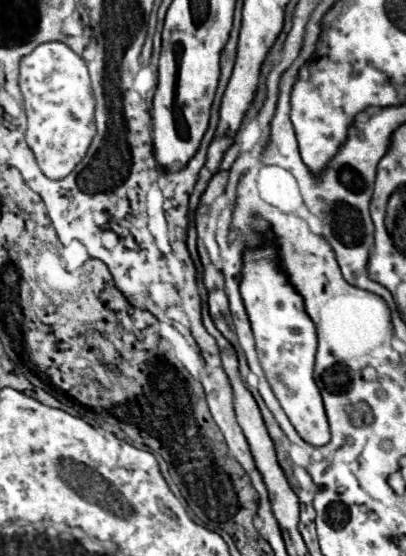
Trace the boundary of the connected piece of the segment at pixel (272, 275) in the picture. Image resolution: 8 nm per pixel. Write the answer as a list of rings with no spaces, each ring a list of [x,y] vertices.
[[[272,244],[244,254],[244,270],[240,294],[252,322],[256,338],[256,352],[266,374],[266,380],[290,418],[300,438],[312,446],[330,442],[330,426],[326,420],[320,390],[312,378],[316,356],[316,330],[314,322],[306,316],[300,294],[288,284],[286,276],[278,270],[276,248]]]

